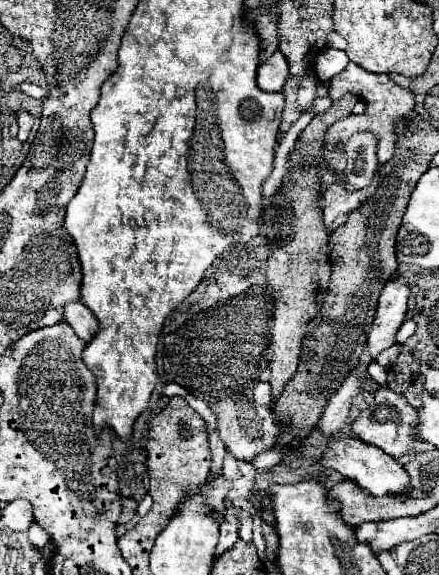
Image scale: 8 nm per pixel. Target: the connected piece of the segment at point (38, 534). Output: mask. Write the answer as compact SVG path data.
M33 523L33 525L29 527L27 535L29 535L29 543L31 543L39 553L43 553L45 545L51 541L51 539L49 539L49 535L47 535L47 533L37 525L37 523Z

